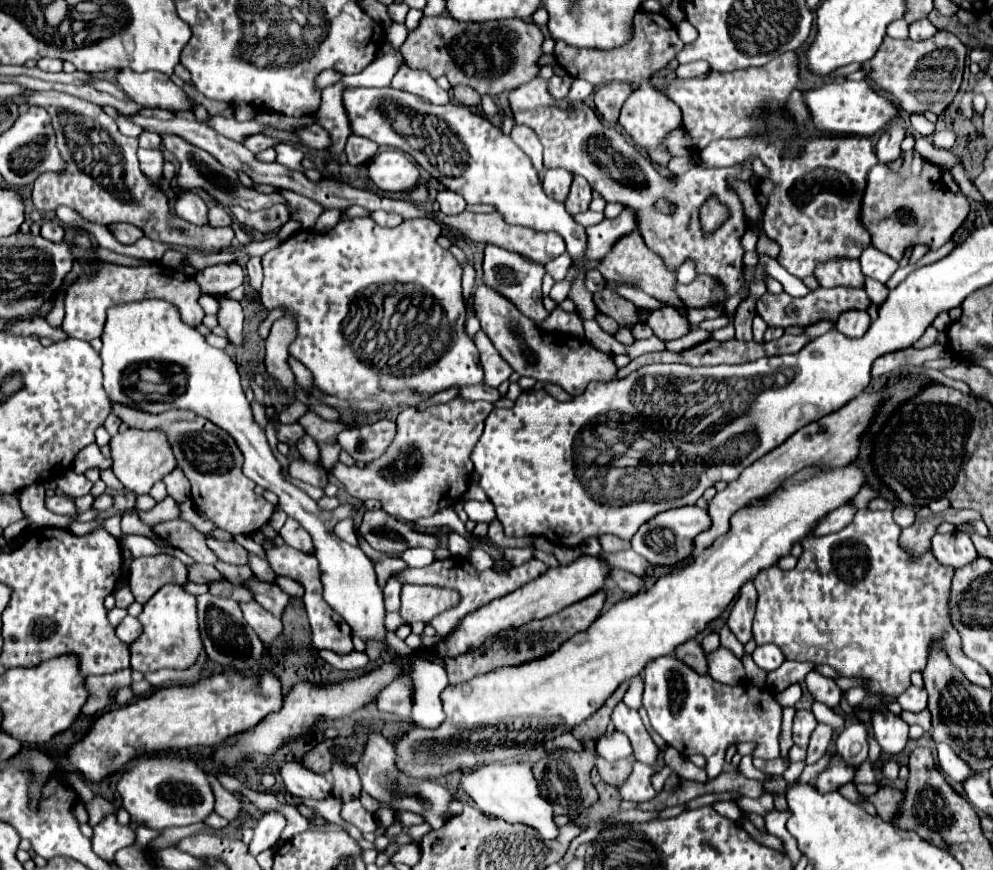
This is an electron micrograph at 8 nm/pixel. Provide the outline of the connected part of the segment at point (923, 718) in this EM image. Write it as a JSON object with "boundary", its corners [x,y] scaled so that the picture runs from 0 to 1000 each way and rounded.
{"boundary":[[[907,817],[907,826],[915,833],[927,833],[932,840],[938,838],[938,822],[936,817],[925,817],[925,820],[917,820],[917,817]]]}

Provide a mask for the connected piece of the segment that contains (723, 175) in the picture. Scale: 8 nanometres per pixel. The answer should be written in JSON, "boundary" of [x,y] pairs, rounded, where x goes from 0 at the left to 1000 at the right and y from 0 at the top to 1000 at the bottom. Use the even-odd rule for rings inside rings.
{"boundary":[[[537,91],[513,107],[513,121],[517,128],[517,137],[521,144],[535,146],[545,167],[547,167],[547,187],[549,194],[571,194],[577,201],[587,201],[593,213],[611,231],[625,233],[635,240],[641,249],[641,266],[646,268],[650,282],[666,295],[670,307],[676,314],[682,314],[690,300],[700,302],[702,316],[716,316],[730,334],[730,344],[746,337],[750,332],[750,311],[748,311],[748,284],[746,272],[754,261],[752,247],[748,243],[748,233],[744,224],[734,213],[734,206],[744,206],[748,190],[726,192],[726,194],[710,194],[702,192],[692,197],[688,203],[682,203],[684,210],[676,215],[672,203],[664,201],[629,157],[617,146],[609,146],[599,128],[593,125],[587,116],[573,118],[571,114],[561,116],[555,111],[551,102],[551,91]],[[714,224],[722,224],[732,238],[736,238],[736,252],[716,275],[708,275],[708,266],[704,266],[704,238],[710,233]],[[664,229],[672,229],[680,236],[678,247],[672,247],[660,238]]]}

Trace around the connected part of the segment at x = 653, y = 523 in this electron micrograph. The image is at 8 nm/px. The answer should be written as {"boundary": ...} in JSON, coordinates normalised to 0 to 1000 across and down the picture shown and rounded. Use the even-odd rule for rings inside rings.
{"boundary":[[[702,580],[674,585],[674,587],[660,592],[660,597],[656,597],[648,606],[644,606],[641,615],[635,620],[635,629],[639,636],[650,640],[656,649],[682,652],[684,647],[690,647],[698,640],[698,620],[704,613],[712,610],[714,606],[716,606],[716,594],[714,594],[712,585],[706,585]]]}

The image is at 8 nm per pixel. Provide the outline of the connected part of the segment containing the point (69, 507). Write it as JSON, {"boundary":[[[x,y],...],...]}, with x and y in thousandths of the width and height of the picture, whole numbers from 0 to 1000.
{"boundary":[[[53,569],[49,574],[45,574],[45,580],[49,587],[57,590],[57,592],[78,592],[78,583],[76,576],[69,574],[67,569]]]}

